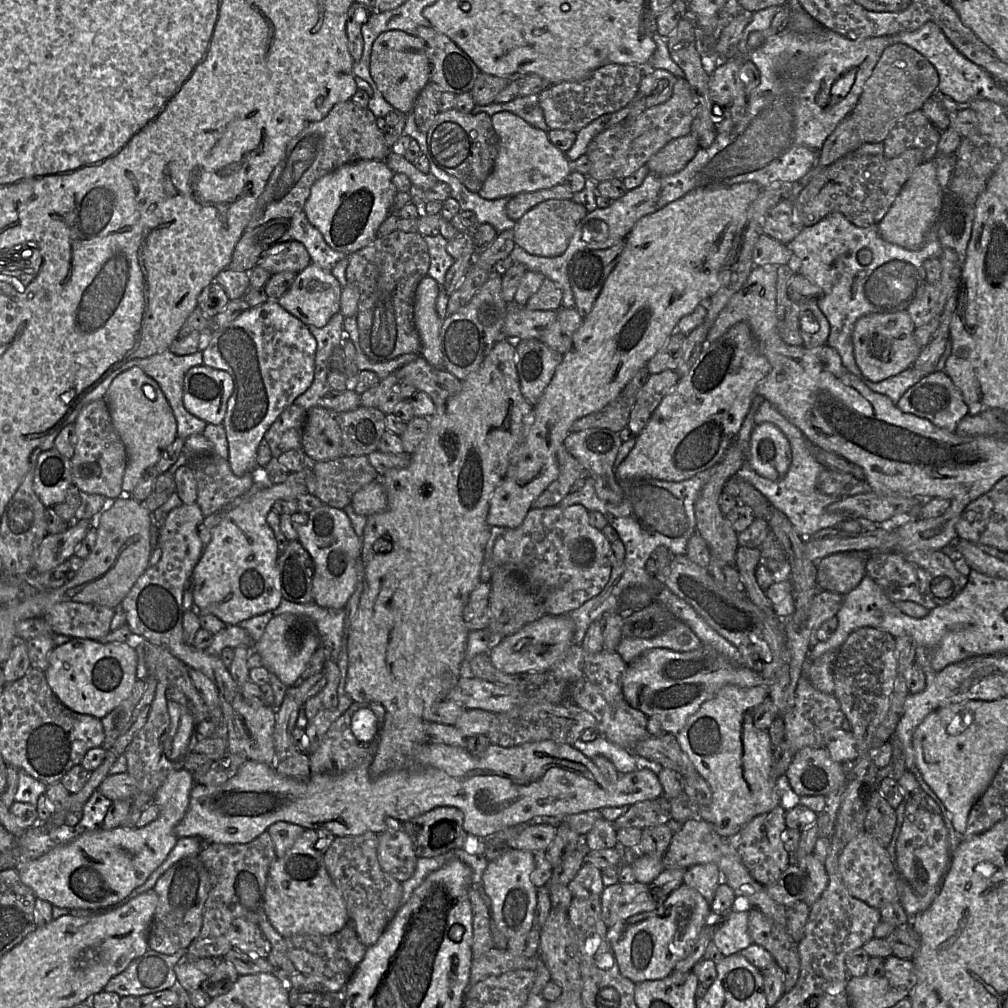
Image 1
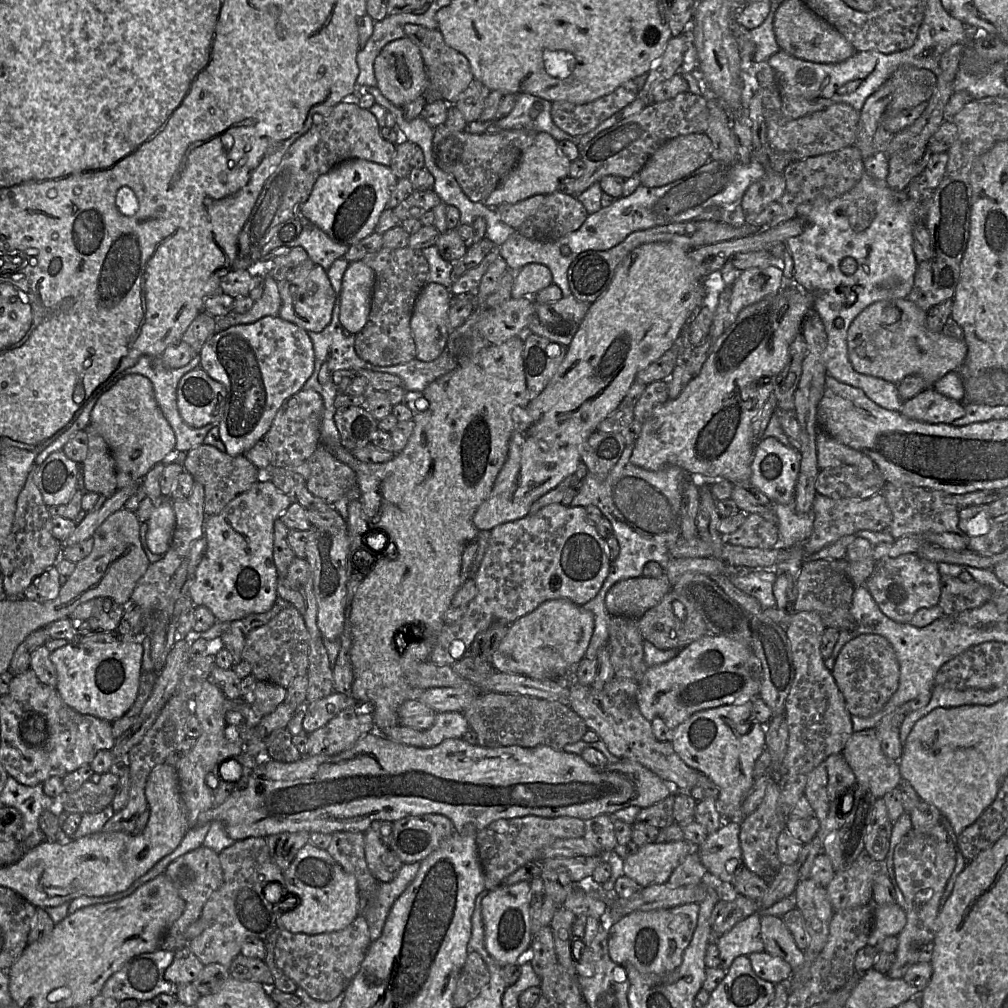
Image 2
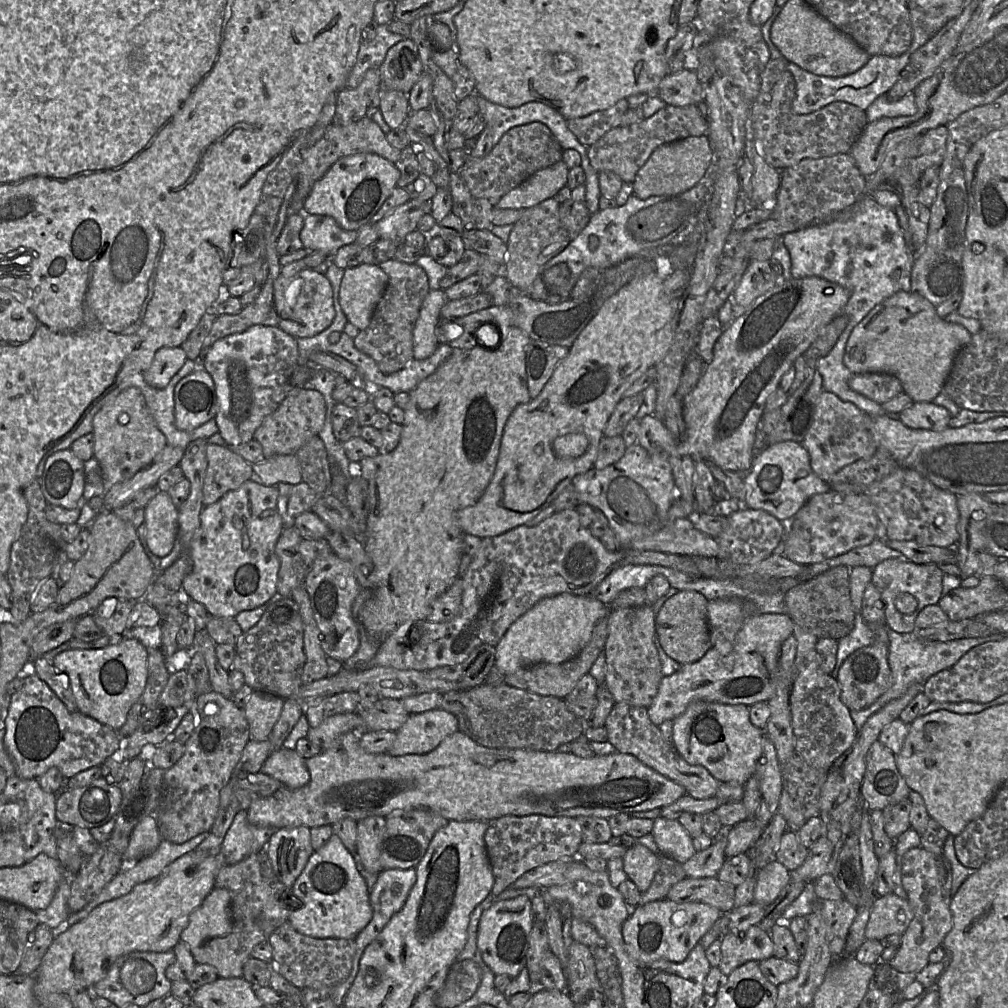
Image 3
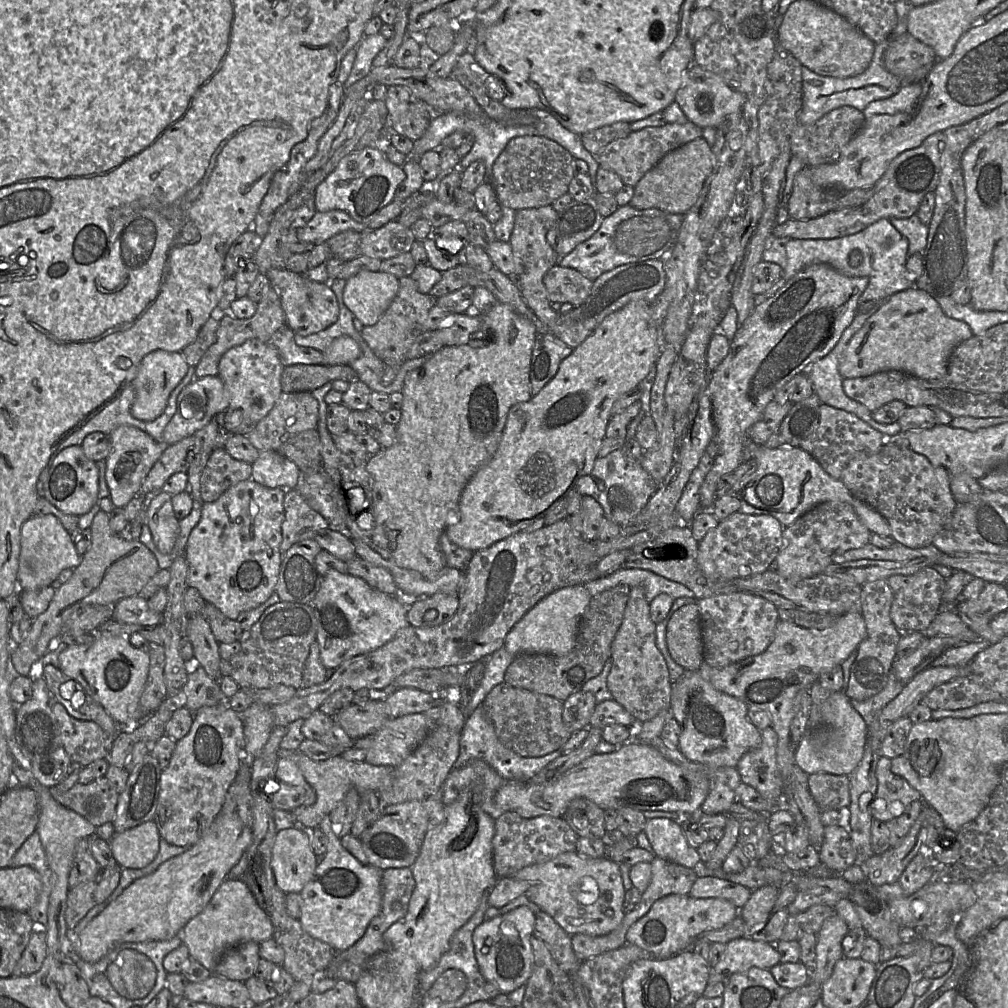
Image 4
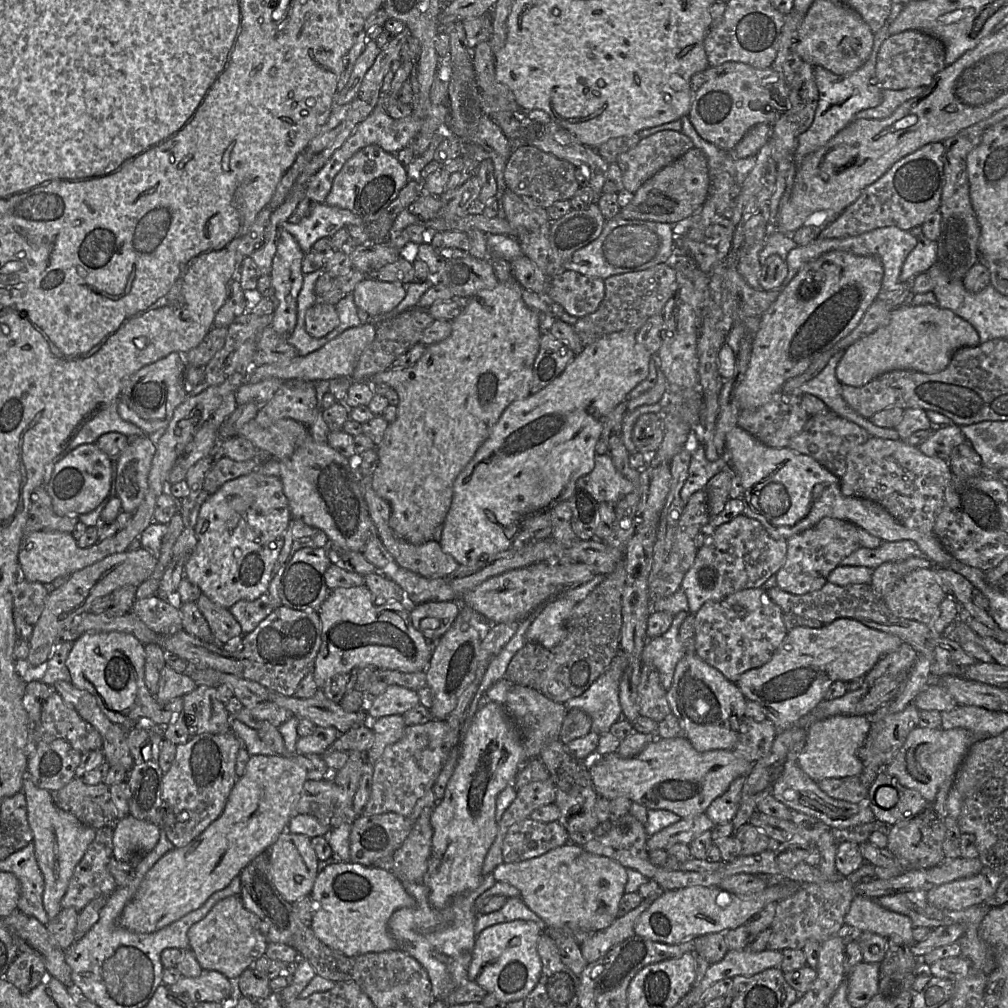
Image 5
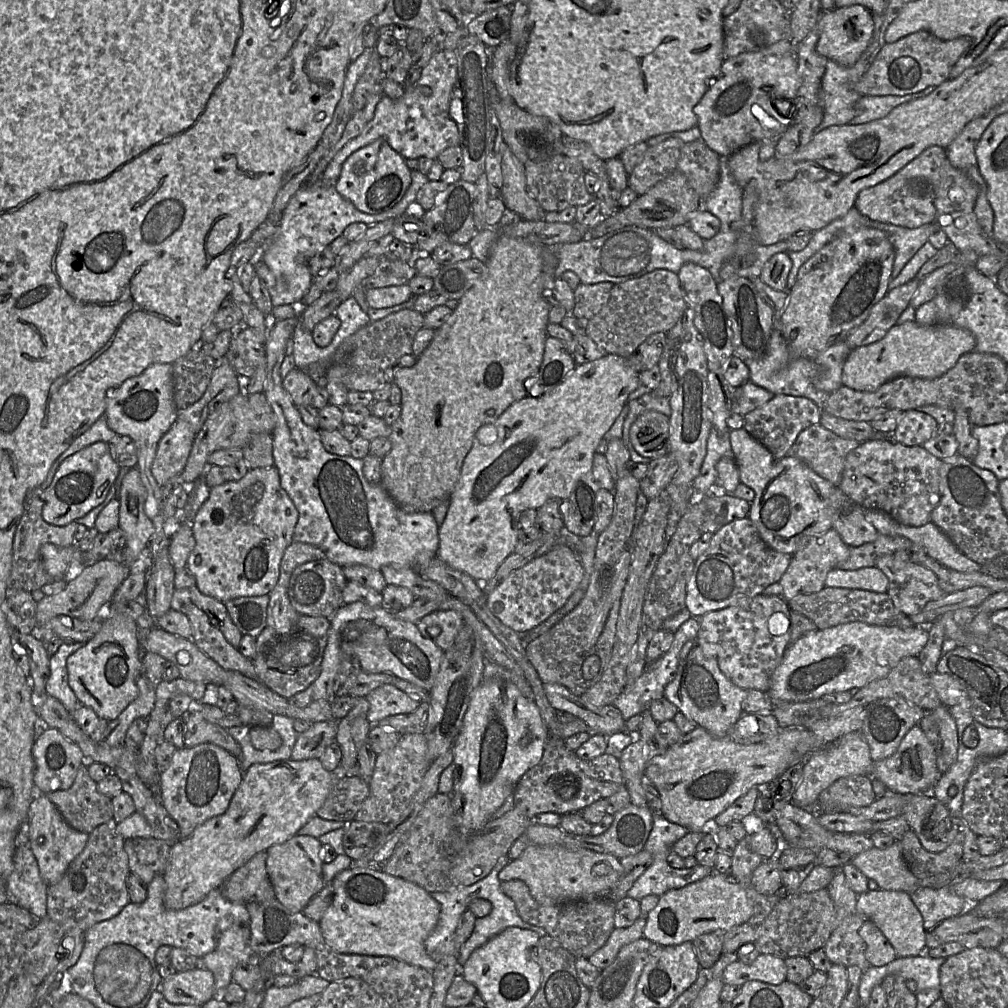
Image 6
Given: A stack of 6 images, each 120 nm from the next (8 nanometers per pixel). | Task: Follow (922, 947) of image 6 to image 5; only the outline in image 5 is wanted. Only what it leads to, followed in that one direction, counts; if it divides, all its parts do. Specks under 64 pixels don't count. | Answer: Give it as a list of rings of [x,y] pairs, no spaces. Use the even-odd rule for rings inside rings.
[[[857,896],[845,916],[845,926],[856,932],[871,932],[886,939],[898,936],[910,947],[915,944],[911,919],[880,906],[874,899]]]

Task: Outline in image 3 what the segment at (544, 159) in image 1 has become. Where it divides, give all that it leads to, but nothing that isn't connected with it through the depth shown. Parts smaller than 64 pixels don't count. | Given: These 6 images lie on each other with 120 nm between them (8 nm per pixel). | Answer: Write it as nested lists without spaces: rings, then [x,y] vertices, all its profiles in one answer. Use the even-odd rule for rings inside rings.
[[[563,160],[541,169],[505,194],[495,207],[527,209],[553,198],[567,185],[568,172],[569,169]]]

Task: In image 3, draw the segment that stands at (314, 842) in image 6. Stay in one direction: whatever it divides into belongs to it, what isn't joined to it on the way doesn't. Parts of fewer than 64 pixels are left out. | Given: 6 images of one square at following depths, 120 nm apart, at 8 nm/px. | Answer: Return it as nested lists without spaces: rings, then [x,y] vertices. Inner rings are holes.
[[[298,826],[277,829],[267,842],[264,852],[278,880],[291,889],[314,852],[310,828]]]

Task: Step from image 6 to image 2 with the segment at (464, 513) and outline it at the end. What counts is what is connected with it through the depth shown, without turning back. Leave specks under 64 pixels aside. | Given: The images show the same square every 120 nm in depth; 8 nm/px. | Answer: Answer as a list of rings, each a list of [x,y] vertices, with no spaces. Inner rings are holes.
[[[652,242],[638,246],[632,250],[618,265],[614,276],[605,290],[605,292],[591,305],[581,322],[579,329],[574,335],[570,345],[567,347],[565,357],[558,367],[553,378],[541,394],[530,401],[525,410],[519,412],[518,423],[515,423],[514,430],[510,438],[508,455],[506,461],[500,470],[489,497],[478,507],[473,516],[473,523],[479,531],[489,530],[498,525],[513,522],[524,518],[530,513],[531,505],[542,495],[557,487],[563,480],[575,473],[581,461],[581,446],[588,437],[598,431],[599,423],[604,420],[621,403],[631,385],[636,380],[636,375],[647,368],[652,362],[661,357],[666,351],[674,348],[675,343],[680,336],[687,319],[695,309],[700,309],[706,300],[706,290],[700,279],[695,275],[695,262],[689,256],[688,250],[683,249],[674,243]]]

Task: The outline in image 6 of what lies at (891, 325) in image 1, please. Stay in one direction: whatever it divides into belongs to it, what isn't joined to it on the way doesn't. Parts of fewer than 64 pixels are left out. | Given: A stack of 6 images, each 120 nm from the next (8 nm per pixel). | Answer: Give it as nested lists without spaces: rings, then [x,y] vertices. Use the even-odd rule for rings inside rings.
[[[915,321],[899,323],[881,340],[850,352],[843,366],[842,384],[858,391],[875,391],[900,376],[938,378],[954,367],[962,355],[972,352],[975,345],[974,335],[954,324],[923,326]]]

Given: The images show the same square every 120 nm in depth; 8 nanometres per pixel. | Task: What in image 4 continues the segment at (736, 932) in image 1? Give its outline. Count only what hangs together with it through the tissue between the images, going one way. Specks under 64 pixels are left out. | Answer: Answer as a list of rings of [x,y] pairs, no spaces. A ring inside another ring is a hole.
[[[746,936],[735,938],[726,943],[722,958],[710,968],[708,984],[752,967],[770,970],[779,962],[780,954],[774,944]]]

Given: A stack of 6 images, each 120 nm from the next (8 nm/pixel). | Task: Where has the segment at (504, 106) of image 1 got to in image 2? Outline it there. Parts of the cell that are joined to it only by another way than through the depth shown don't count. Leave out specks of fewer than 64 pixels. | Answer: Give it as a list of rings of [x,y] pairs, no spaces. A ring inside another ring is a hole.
[[[519,94],[519,97],[514,108],[511,110],[509,114],[507,114],[506,117],[497,121],[498,129],[492,129],[492,131],[504,131],[516,128],[529,128],[537,132],[547,132],[557,142],[562,140],[571,140],[576,145],[578,145],[579,137],[573,137],[555,125],[551,116],[551,106],[552,102],[547,101],[543,98],[531,94]]]

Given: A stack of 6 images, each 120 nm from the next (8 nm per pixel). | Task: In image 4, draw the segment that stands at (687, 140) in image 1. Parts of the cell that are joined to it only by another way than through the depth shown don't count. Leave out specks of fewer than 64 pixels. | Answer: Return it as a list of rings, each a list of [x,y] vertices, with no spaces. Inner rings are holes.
[[[701,136],[666,154],[635,186],[630,205],[639,210],[650,208],[685,215],[697,202],[705,181],[712,173],[715,155]]]

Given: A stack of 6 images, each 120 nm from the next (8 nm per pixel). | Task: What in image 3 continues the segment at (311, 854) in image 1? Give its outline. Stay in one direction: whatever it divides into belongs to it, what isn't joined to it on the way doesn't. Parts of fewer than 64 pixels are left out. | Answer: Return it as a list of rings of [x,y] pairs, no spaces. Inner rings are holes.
[[[333,833],[325,846],[314,850],[290,890],[300,905],[287,921],[297,932],[312,938],[356,939],[373,915],[370,893],[359,873],[358,861]]]

